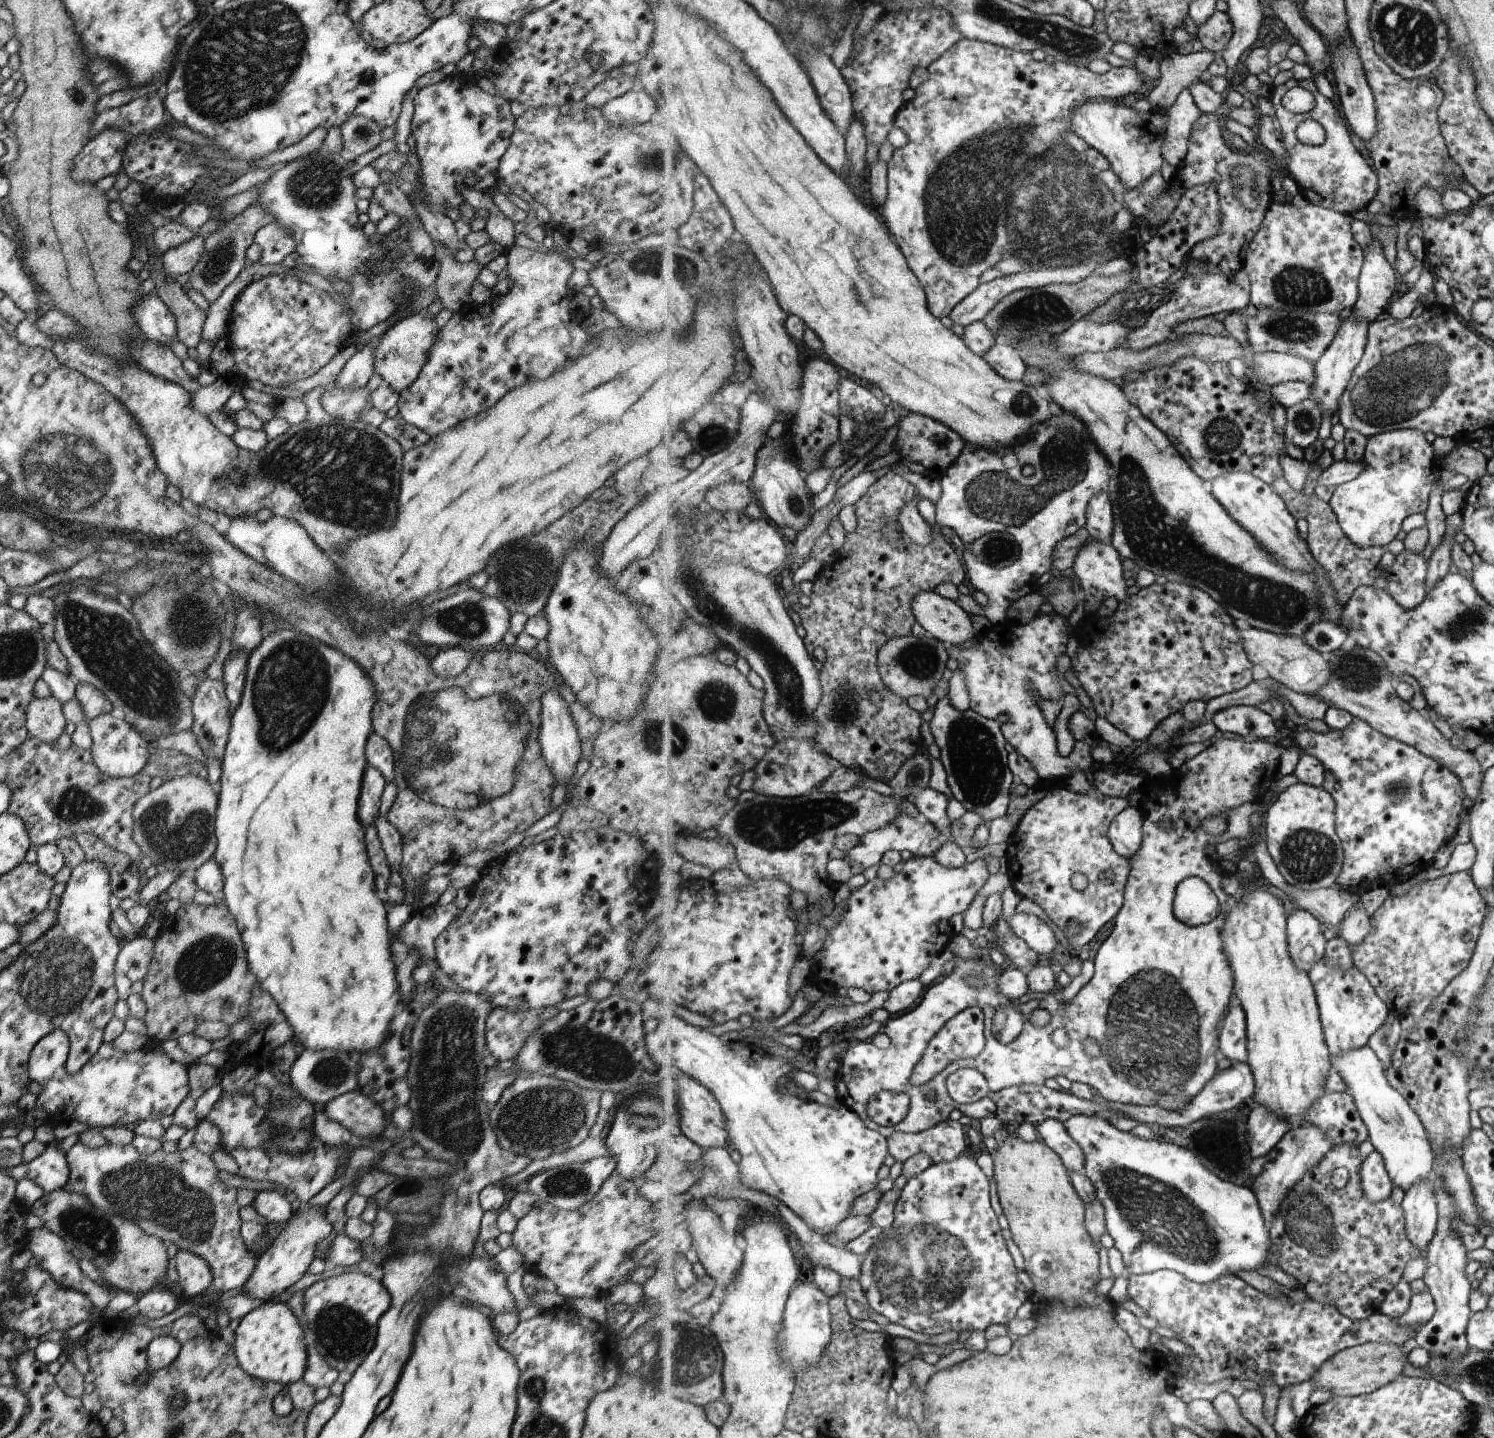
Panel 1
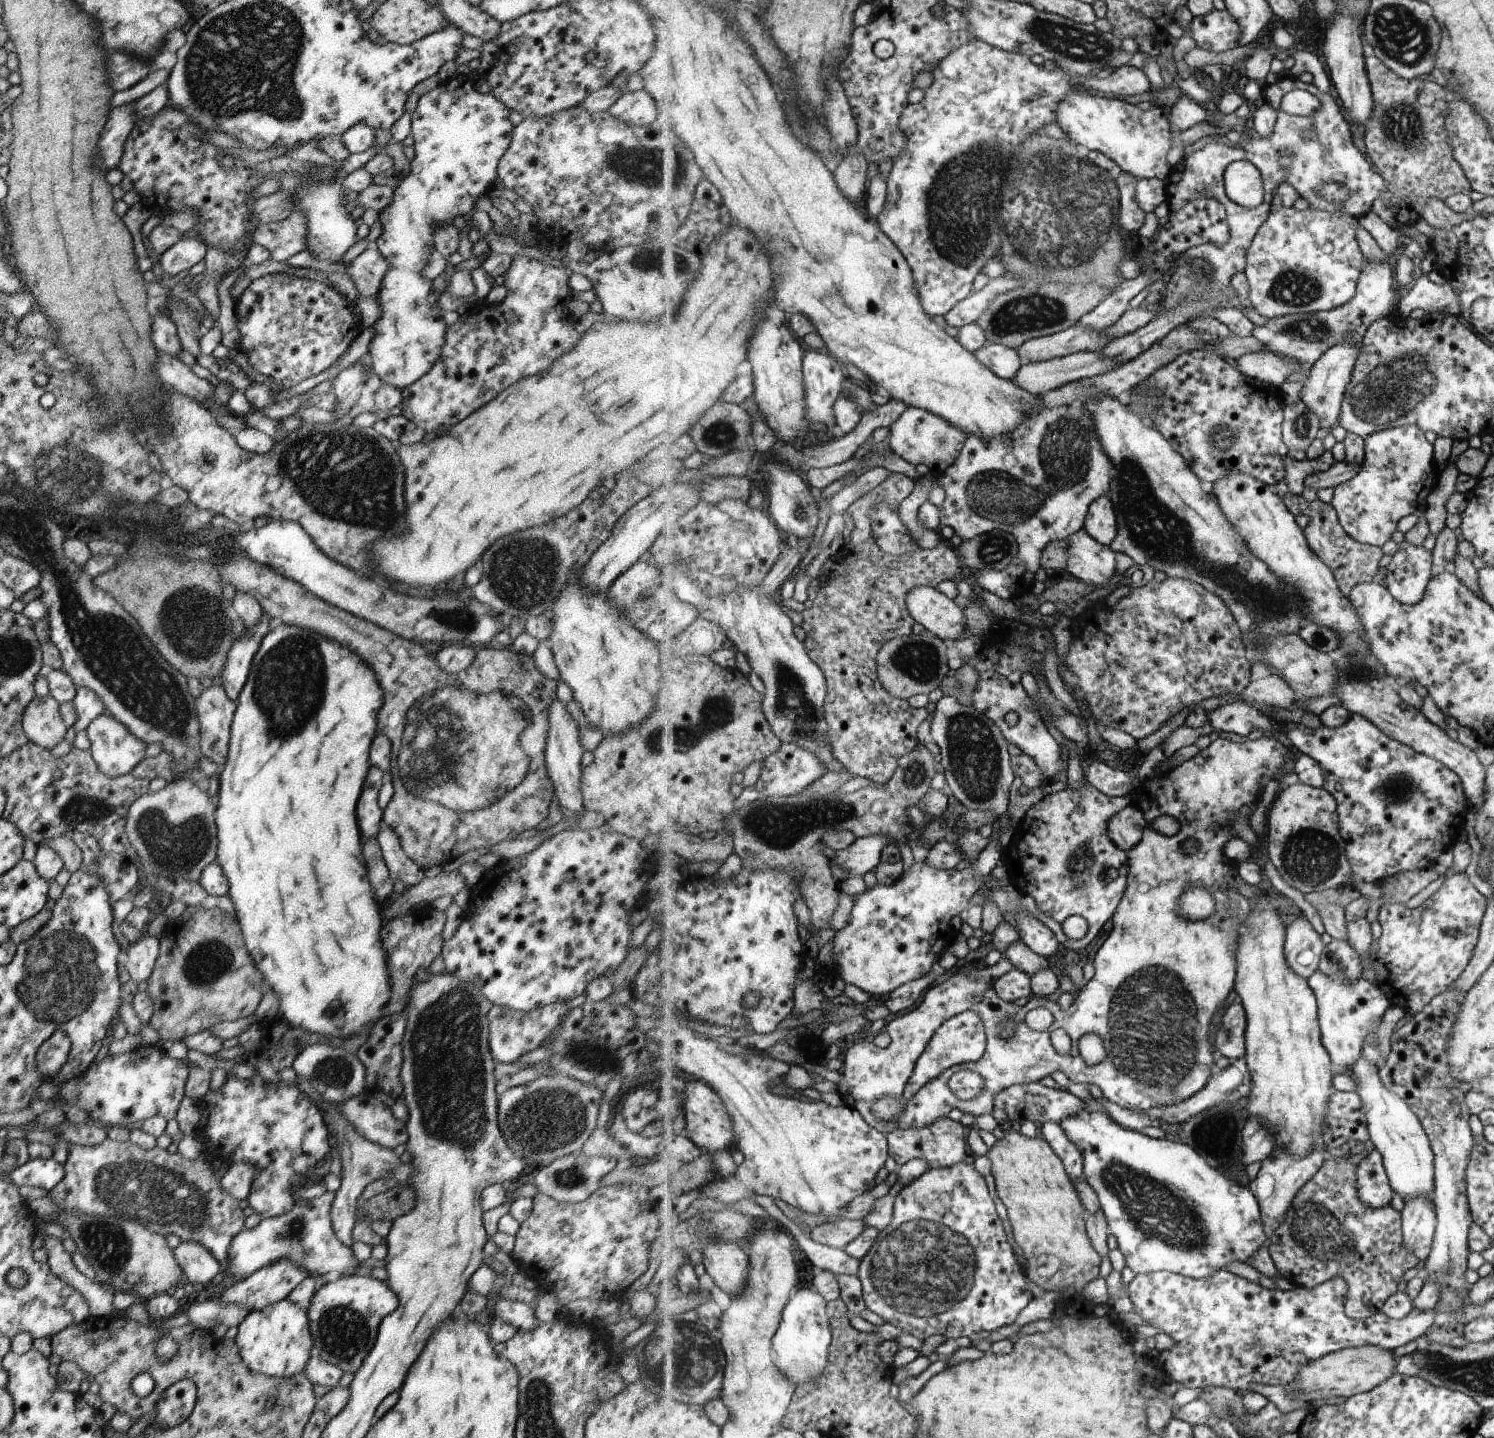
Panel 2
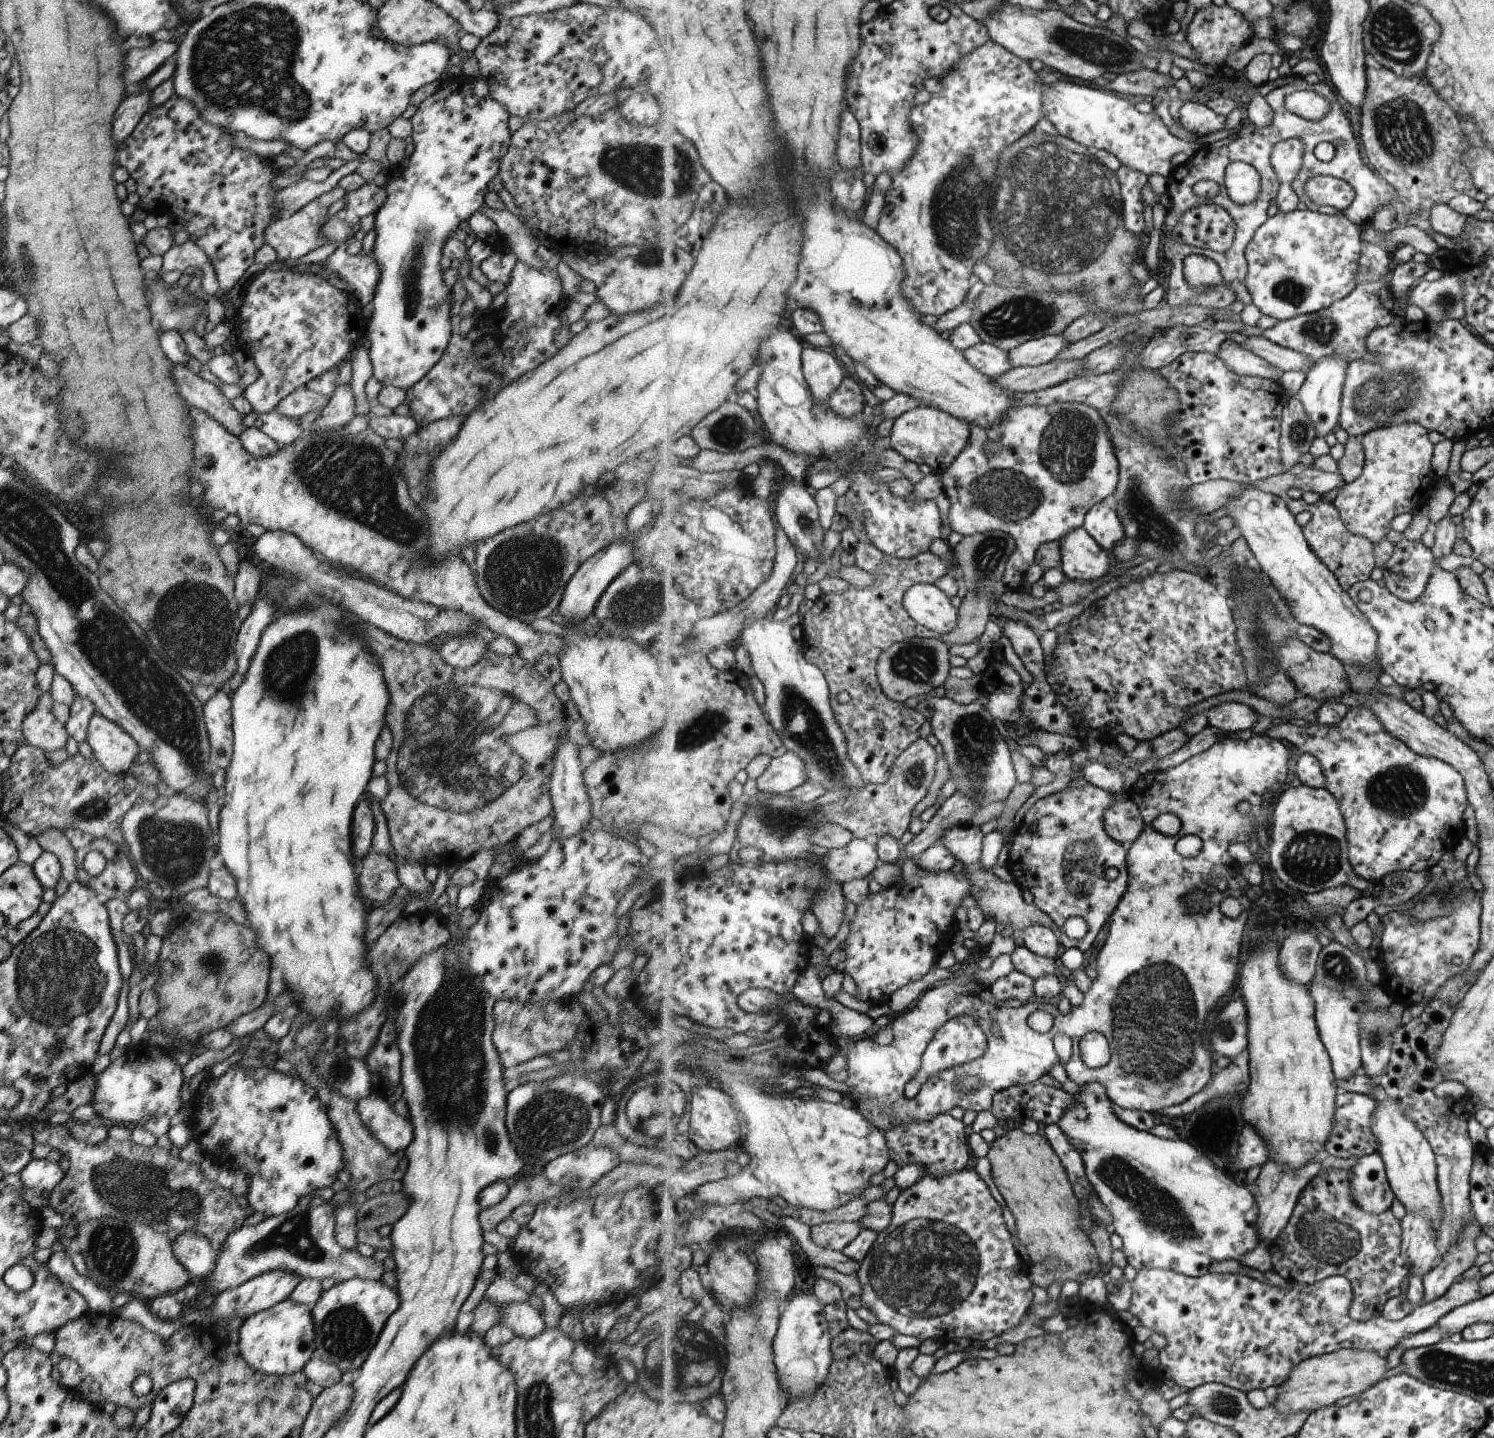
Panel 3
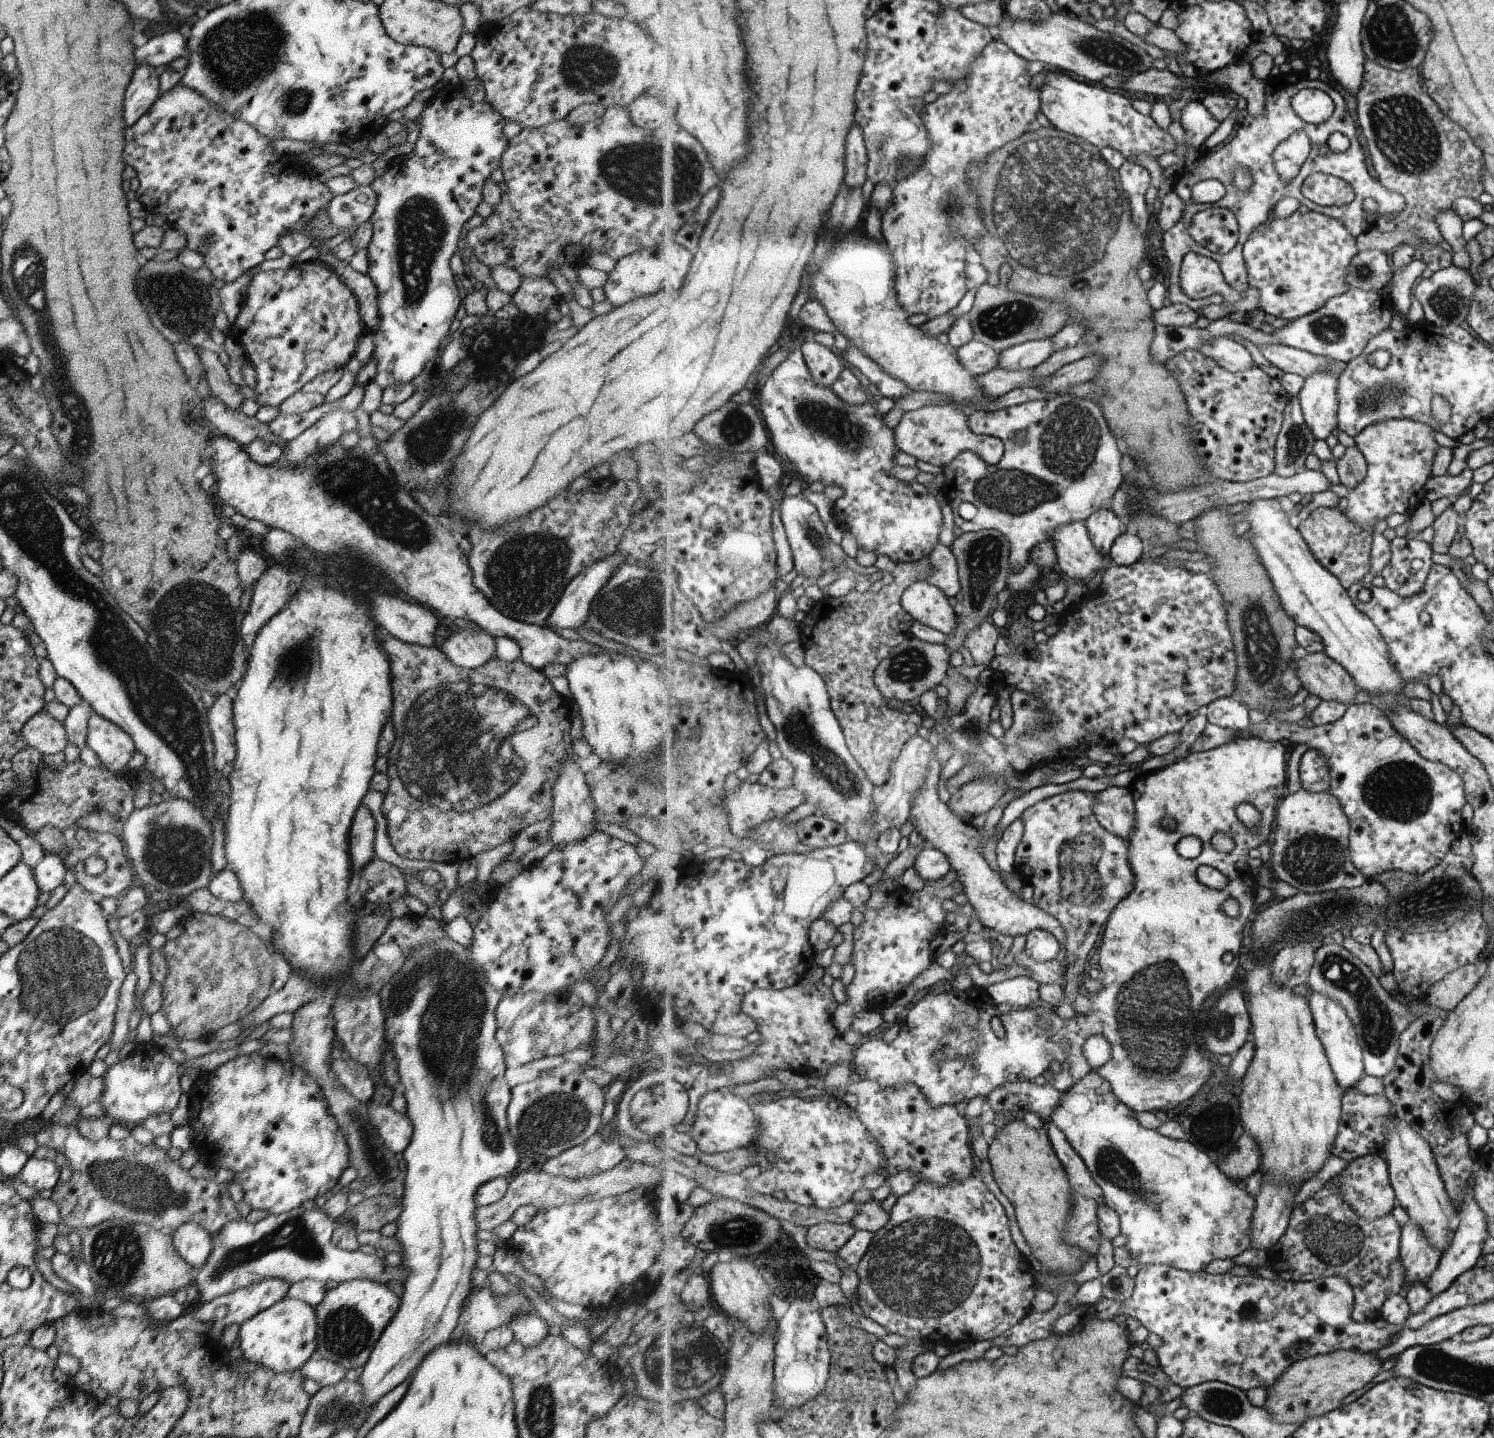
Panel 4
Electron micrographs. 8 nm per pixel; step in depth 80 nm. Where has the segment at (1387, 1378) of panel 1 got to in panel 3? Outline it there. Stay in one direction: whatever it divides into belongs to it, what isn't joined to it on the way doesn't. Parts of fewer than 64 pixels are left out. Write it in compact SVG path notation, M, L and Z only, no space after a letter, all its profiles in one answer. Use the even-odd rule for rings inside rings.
M1339 1349L1326 1355L1314 1356L1304 1360L1291 1371L1289 1378L1283 1384L1283 1392L1279 1393L1273 1406L1281 1413L1282 1417L1292 1417L1300 1410L1309 1410L1309 1414L1311 1414L1323 1407L1335 1404L1337 1400L1341 1400L1345 1396L1351 1396L1351 1394L1357 1396L1357 1394L1360 1395L1362 1392L1369 1390L1385 1378L1385 1372L1387 1372L1386 1357L1377 1351Z

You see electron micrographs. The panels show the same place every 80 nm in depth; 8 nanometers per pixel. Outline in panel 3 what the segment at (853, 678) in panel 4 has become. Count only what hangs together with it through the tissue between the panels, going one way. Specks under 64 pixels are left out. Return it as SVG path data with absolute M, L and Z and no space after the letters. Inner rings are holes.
M856 511L847 513L851 521L850 528L854 534L859 536L861 544L855 550L855 564L875 576L875 581L866 588L853 587L841 594L822 594L814 602L811 610L807 612L800 625L803 627L803 653L804 657L814 665L818 665L825 673L826 678L832 686L832 704L839 724L847 732L851 760L857 765L863 774L865 784L885 784L891 778L891 766L899 758L903 750L907 750L911 744L919 740L919 730L929 720L929 716L922 706L917 710L905 708L903 703L892 701L882 689L879 682L879 659L882 652L891 648L893 644L911 640L916 636L918 622L910 615L905 608L904 596L914 584L933 583L949 572L951 562L935 556L931 551L921 553L912 559L891 558L887 560L883 551L875 548L868 539L864 529L864 523L856 516Z

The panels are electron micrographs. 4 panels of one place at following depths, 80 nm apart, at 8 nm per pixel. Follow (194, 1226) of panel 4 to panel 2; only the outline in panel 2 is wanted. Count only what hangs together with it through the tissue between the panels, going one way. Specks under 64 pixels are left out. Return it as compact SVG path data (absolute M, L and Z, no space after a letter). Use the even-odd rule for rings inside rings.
M183 1241L172 1249L172 1253L174 1254L175 1262L180 1266L183 1276L185 1276L185 1280L191 1282L196 1291L203 1287L206 1282L213 1281L213 1276L220 1272L220 1264L202 1244Z

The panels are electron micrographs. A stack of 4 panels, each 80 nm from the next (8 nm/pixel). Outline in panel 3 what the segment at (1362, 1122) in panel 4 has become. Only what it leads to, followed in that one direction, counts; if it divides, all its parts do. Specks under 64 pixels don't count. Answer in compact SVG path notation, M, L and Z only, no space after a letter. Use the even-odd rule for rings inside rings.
M1341 1091L1338 1094L1337 1104L1338 1110L1336 1112L1334 1131L1326 1144L1328 1154L1341 1158L1351 1158L1351 1156L1361 1158L1362 1156L1379 1152L1380 1144L1372 1131L1372 1118L1378 1107L1378 1100L1371 1095L1351 1091L1345 1091L1345 1094L1343 1094L1343 1091Z

